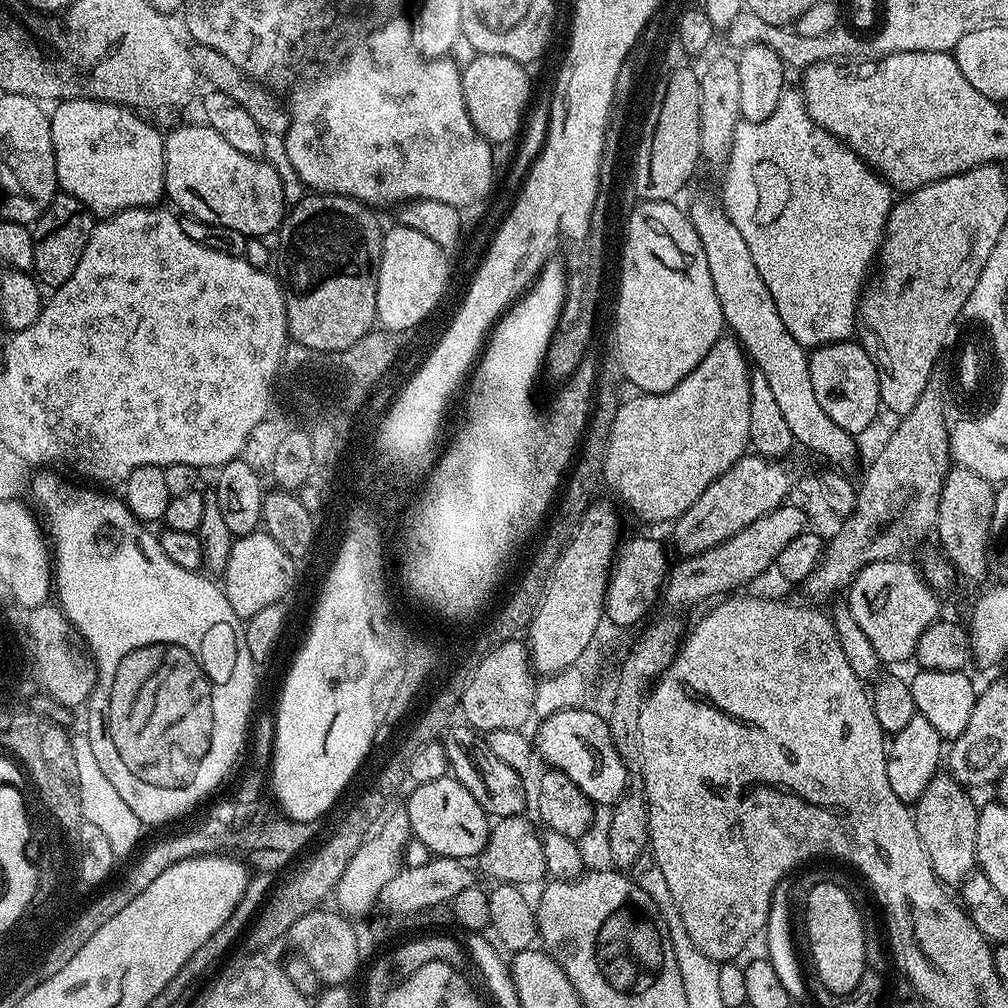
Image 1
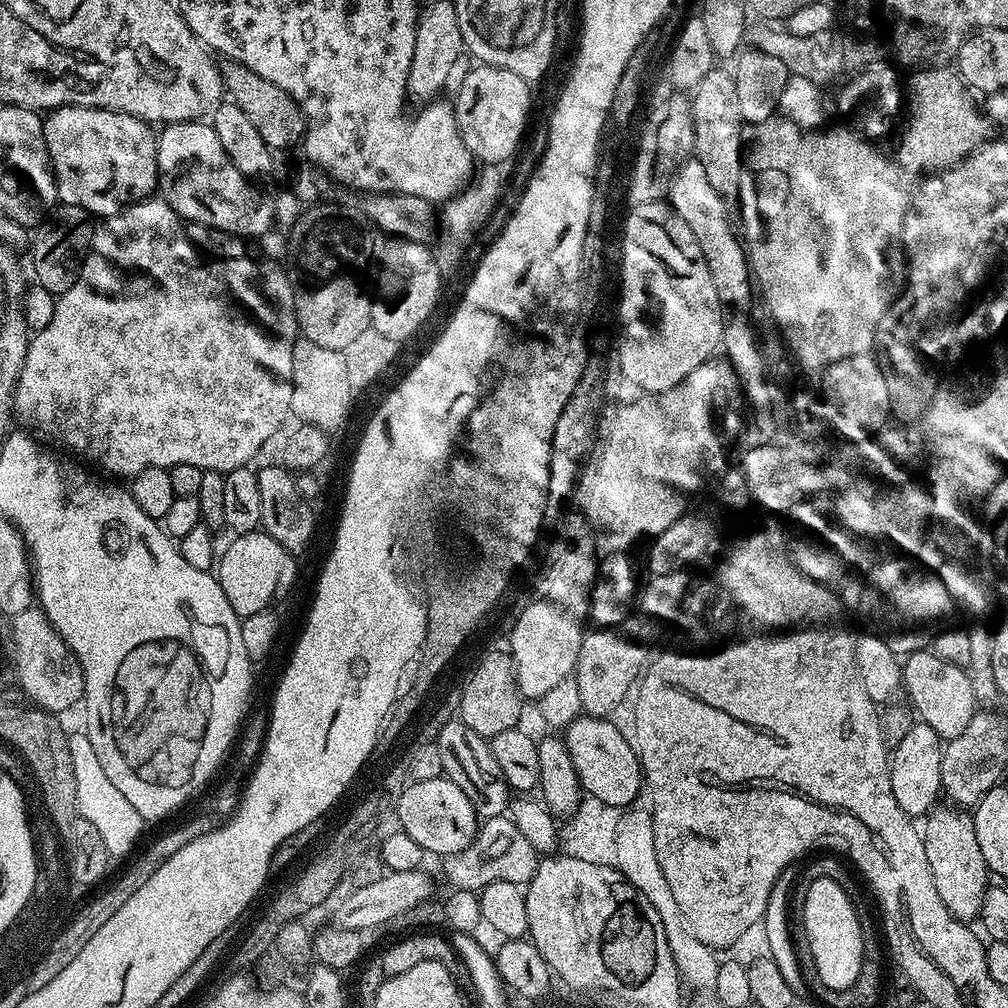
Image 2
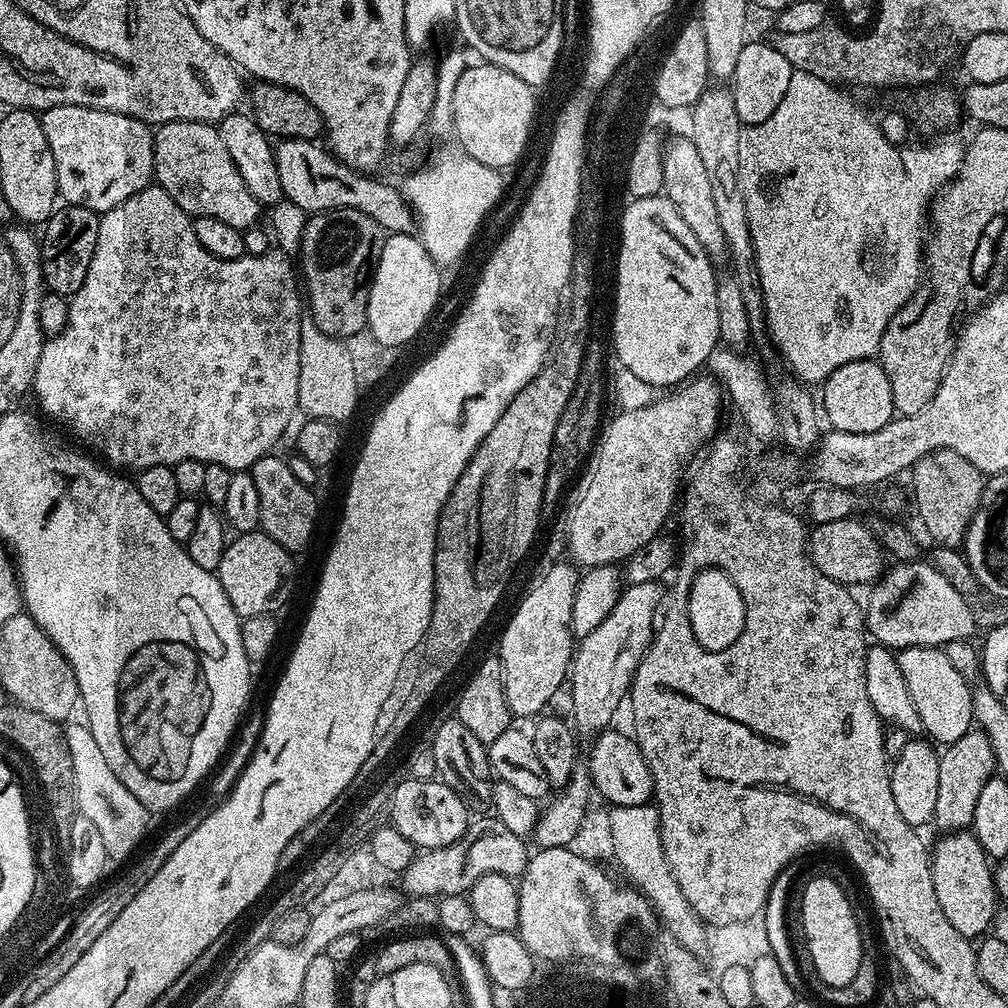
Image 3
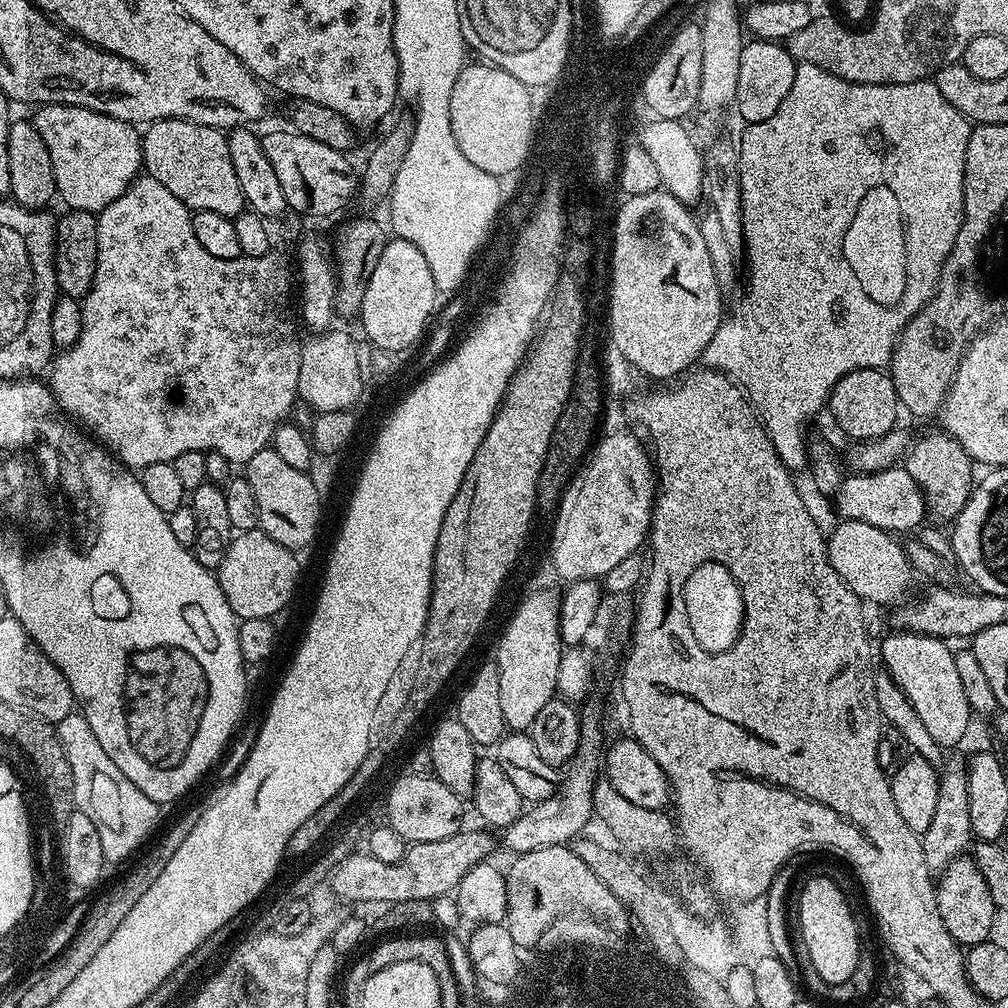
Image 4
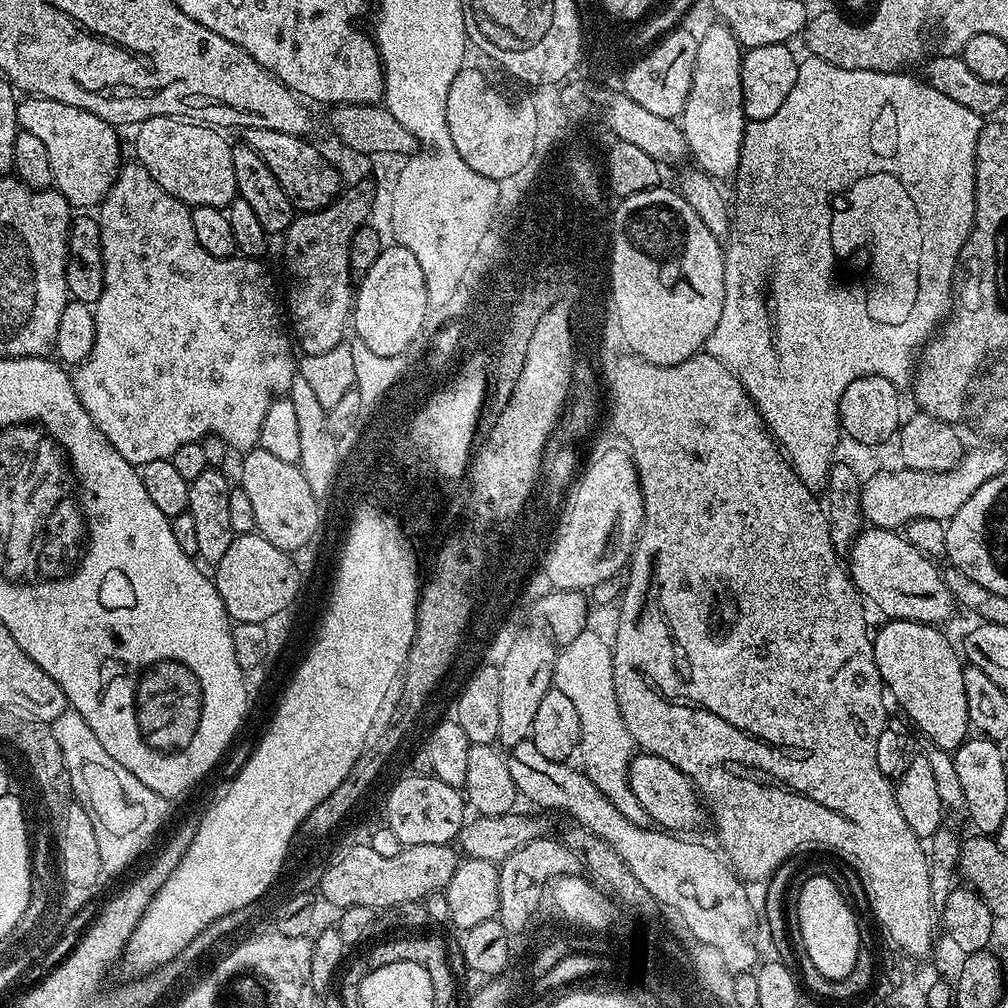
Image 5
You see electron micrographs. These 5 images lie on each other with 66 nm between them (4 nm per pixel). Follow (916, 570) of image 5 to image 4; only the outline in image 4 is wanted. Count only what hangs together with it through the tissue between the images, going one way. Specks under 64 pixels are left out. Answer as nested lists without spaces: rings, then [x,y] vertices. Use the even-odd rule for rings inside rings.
[[[846,520],[837,525],[834,535],[827,537],[828,557],[838,574],[848,582],[850,590],[854,590],[854,594],[869,605],[899,605],[914,577],[914,569],[904,553],[903,543],[895,535],[886,534],[878,526],[870,526],[866,522]]]

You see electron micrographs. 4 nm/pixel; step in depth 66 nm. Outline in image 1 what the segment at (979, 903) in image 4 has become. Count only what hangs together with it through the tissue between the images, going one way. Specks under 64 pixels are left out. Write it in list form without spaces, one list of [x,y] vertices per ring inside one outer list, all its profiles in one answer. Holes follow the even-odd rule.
[[[938,774],[922,790],[920,799],[914,805],[918,838],[926,846],[930,866],[945,886],[960,886],[977,867],[976,835],[978,834],[978,804],[972,801],[973,794],[949,774]]]

